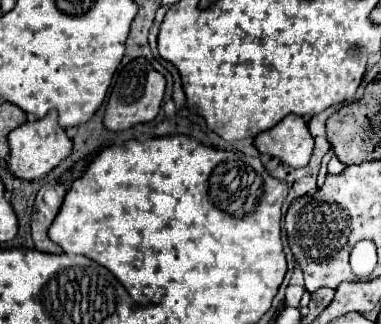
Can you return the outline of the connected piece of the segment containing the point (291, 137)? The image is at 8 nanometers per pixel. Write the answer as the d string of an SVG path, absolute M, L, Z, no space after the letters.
M286 115L276 127L262 131L254 137L254 145L260 153L278 157L290 167L304 167L312 155L314 139L306 121L300 115Z

